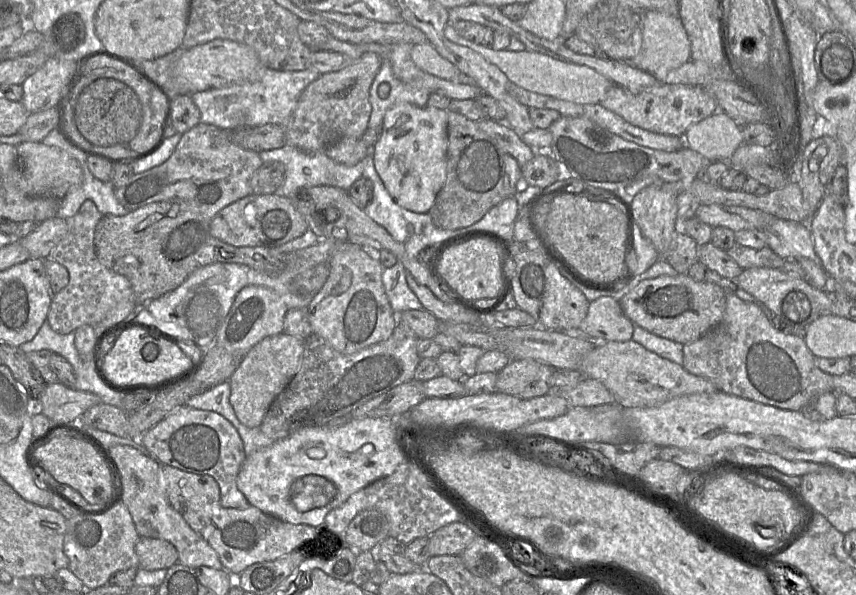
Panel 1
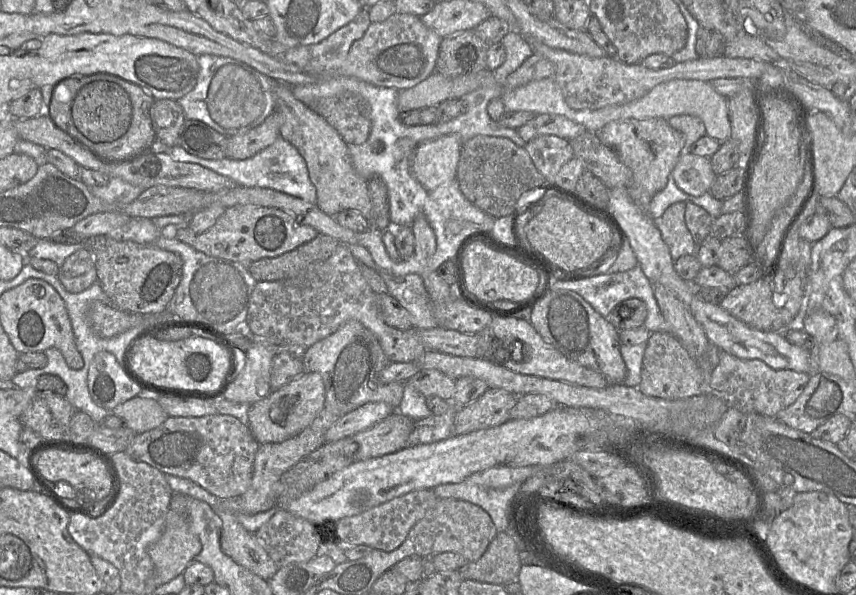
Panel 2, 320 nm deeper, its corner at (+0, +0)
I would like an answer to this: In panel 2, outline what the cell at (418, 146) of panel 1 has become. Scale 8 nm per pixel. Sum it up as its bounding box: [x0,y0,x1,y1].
[412,134,461,190]

